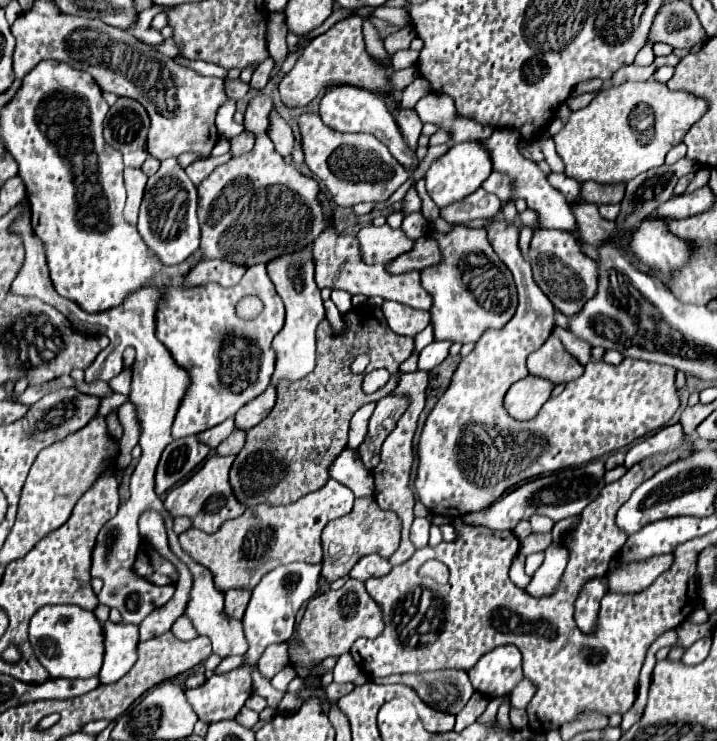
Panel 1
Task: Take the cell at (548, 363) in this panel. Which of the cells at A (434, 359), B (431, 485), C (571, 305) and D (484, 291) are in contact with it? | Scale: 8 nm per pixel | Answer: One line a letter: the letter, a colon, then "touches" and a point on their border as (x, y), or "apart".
A: apart
B: touches (534, 351)
C: apart
D: apart

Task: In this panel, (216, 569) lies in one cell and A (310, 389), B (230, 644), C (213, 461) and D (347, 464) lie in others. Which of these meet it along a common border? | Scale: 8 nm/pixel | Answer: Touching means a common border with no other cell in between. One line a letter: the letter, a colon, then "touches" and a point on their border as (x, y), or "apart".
A: touches (287, 503)
B: touches (208, 571)
C: touches (220, 524)
D: touches (344, 485)

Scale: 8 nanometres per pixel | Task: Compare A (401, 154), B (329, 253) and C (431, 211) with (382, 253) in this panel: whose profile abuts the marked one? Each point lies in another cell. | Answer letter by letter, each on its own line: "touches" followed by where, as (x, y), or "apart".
A: apart
B: touches (361, 255)
C: apart

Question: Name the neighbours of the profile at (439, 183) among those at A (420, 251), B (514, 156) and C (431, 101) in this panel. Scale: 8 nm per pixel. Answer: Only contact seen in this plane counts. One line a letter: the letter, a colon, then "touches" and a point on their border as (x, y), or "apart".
A: apart
B: touches (488, 154)
C: touches (465, 141)

